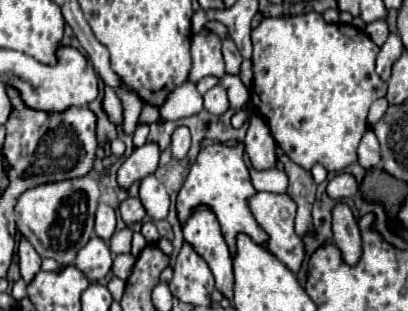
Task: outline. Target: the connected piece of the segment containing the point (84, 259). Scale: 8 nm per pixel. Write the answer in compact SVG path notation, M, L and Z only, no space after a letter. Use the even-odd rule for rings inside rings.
M93 237L85 247L77 251L73 263L89 281L103 279L111 269L111 251L103 239Z

